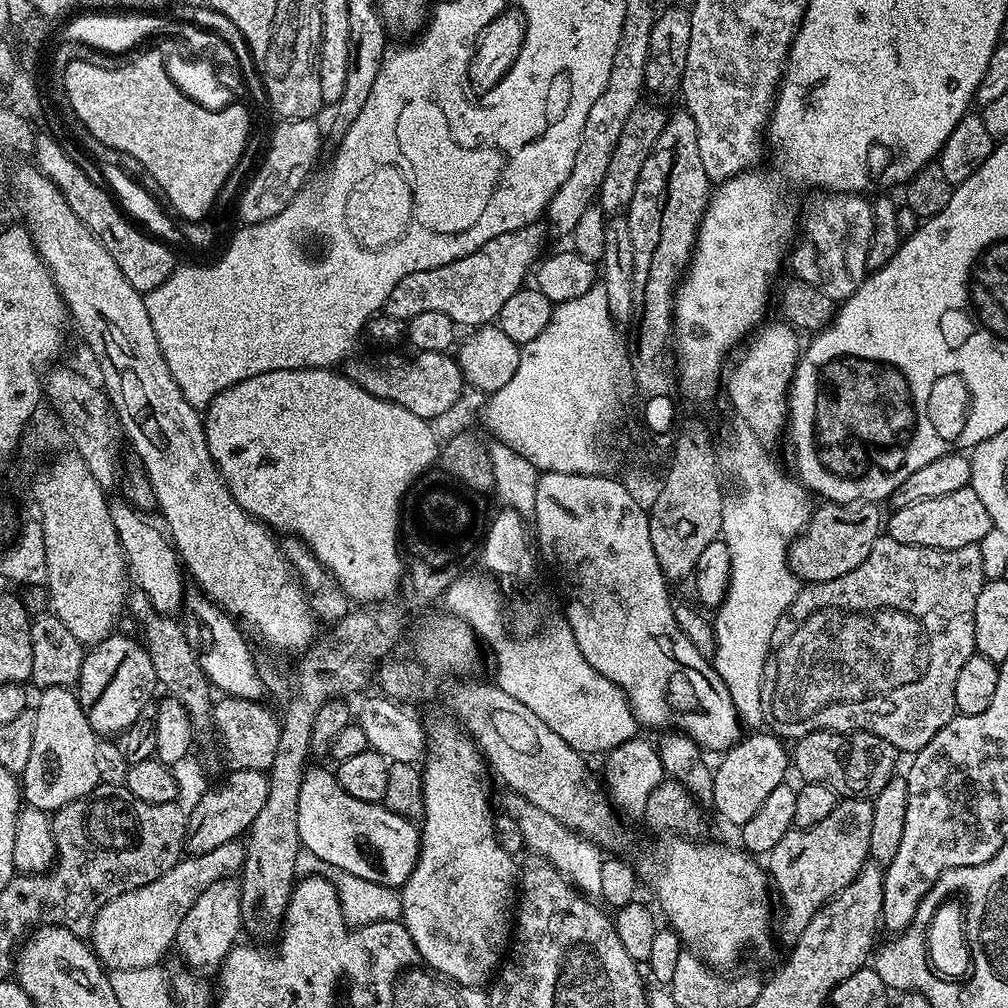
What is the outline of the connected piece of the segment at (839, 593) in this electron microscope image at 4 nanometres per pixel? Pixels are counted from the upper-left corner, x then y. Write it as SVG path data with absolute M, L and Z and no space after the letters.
M887 534L877 536L874 546L870 546L870 554L866 554L866 562L850 574L842 574L842 578L834 578L817 584L808 582L800 589L792 605L778 618L778 626L774 626L774 634L770 638L770 651L764 667L764 710L766 724L771 735L795 742L801 736L811 732L869 732L894 746L901 753L915 754L920 751L946 722L957 715L954 702L954 682L958 682L958 673L971 656L977 655L974 638L974 606L978 606L978 594L982 594L985 586L982 570L982 554L979 544L958 546L958 550L942 550L941 548L923 548L910 546L902 542L894 542Z

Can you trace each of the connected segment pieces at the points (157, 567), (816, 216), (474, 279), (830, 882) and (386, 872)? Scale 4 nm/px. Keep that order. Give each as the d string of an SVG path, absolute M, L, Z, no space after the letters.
M122 494L108 496L107 510L114 522L115 532L124 550L125 561L137 587L146 591L151 604L156 610L165 614L174 614L181 609L184 601L185 581L182 582L182 566L179 553L171 539L157 528L140 518L139 511L134 509Z
M820 190L809 196L812 197L802 208L798 235L790 248L790 264L792 260L795 279L817 287L835 302L843 302L860 289L864 277L870 272L867 251L874 234L873 205L854 192Z
M536 222L525 224L518 230L498 234L498 238L490 238L490 242L478 246L478 250L446 266L406 274L406 278L402 278L398 286L390 290L388 300L382 309L383 315L407 322L410 318L414 318L414 314L435 310L448 315L464 330L475 330L493 323L499 317L502 306L509 300L510 294L525 287L527 280L524 279L527 276L529 279L530 269L545 251L544 232L540 226Z
M840 798L837 799L834 810L818 826L809 828L793 827L792 831L774 846L774 850L768 853L766 857L766 871L770 877L771 887L780 895L780 904L785 908L785 912L778 916L778 932L780 928L780 940L785 946L791 946L802 938L802 930L810 926L810 918L824 904L828 903L832 897L837 896L862 870L862 866L869 863L870 857L870 826L873 825L874 810L873 801L868 798Z
M328 768L304 769L302 791L298 793L298 838L305 853L310 852L332 870L366 878L366 882L378 882L387 888L401 889L410 878L420 853L420 828L405 816L384 807L383 803L353 796L344 789L337 773Z

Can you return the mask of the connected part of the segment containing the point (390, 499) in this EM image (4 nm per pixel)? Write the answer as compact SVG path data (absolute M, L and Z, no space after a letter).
M295 368L294 370L274 370L266 374L258 374L246 378L242 382L238 382L233 388L227 388L217 394L215 398L206 405L206 411L203 413L202 419L204 421L204 433L208 439L208 449L212 451L212 457L216 463L216 468L220 472L220 477L224 479L232 497L238 502L238 506L242 506L242 510L246 510L256 520L261 520L263 524L268 525L269 529L275 530L277 533L288 532L289 537L301 540L307 548L312 550L312 553L319 558L330 570L330 574L334 574L334 578L338 578L338 582L343 586L344 592L356 602L383 602L387 601L395 592L396 587L400 584L406 576L406 560L402 555L402 505L404 497L408 494L408 489L412 487L412 483L417 480L419 476L423 476L429 468L433 467L438 460L438 451L436 452L436 436L432 433L433 425L427 420L418 418L418 414L410 414L410 410L406 410L397 404L391 404L388 400L379 400L374 394L370 394L366 390L362 390L357 386L353 380L349 380L347 376L341 374L339 371L332 368Z

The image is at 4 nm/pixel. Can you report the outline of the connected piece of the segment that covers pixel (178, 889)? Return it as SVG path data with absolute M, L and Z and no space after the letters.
M239 839L214 846L209 852L185 855L173 868L154 882L138 886L126 894L118 894L94 918L90 947L105 969L111 971L154 967L176 943L178 926L186 918L186 910L198 902L198 894L219 880L235 877L244 867L245 845Z

